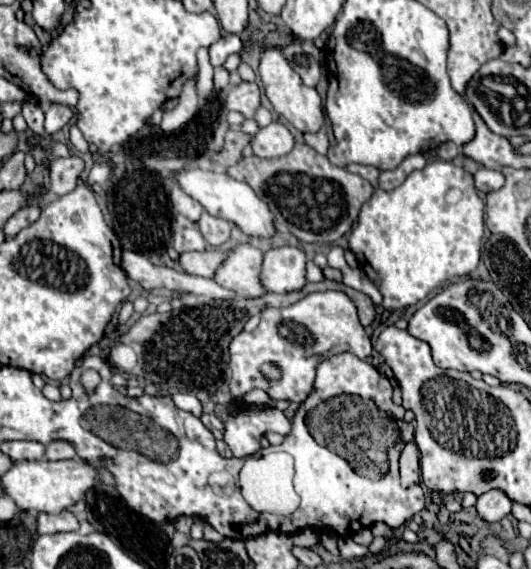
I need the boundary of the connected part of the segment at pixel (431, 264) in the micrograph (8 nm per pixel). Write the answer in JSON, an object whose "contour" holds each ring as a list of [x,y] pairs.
{"contour":[[[430,161],[424,169],[420,169],[420,171],[412,171],[408,177],[406,177],[406,181],[400,185],[400,187],[396,187],[394,191],[380,191],[380,189],[376,189],[374,191],[374,195],[362,205],[362,209],[360,209],[360,217],[358,217],[358,223],[356,223],[356,227],[352,229],[352,233],[350,233],[350,237],[348,237],[348,247],[350,247],[350,251],[356,255],[356,259],[358,259],[358,263],[360,263],[360,269],[368,275],[368,279],[376,285],[376,289],[382,293],[382,297],[384,297],[384,307],[386,309],[404,309],[404,307],[408,307],[408,305],[416,305],[418,301],[422,301],[422,299],[426,299],[434,289],[438,289],[438,287],[442,287],[442,285],[446,285],[446,283],[450,283],[450,281],[454,281],[456,277],[468,277],[472,271],[476,271],[476,267],[478,267],[478,263],[480,263],[480,249],[482,249],[482,237],[484,237],[484,201],[480,199],[480,195],[478,195],[478,191],[476,191],[476,187],[474,187],[474,177],[468,173],[468,171],[464,171],[462,167],[458,167],[458,165],[454,165],[454,163],[450,163],[450,161]]]}

